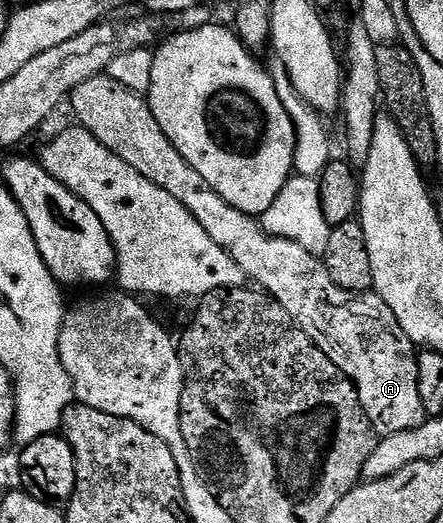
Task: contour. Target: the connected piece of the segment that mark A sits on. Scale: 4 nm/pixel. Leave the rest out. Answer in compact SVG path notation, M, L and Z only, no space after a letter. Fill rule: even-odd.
M107 73L86 80L86 84L78 84L78 88L74 88L70 95L71 102L77 120L92 133L91 137L95 141L105 146L114 156L126 160L126 164L130 164L134 172L142 172L146 180L170 192L170 196L174 196L174 200L185 206L194 220L198 220L198 224L206 228L206 236L210 236L210 240L221 246L232 257L234 264L242 268L245 279L252 281L253 278L256 281L253 283L259 289L271 294L278 304L282 304L282 308L286 308L286 312L290 312L302 332L306 332L306 336L310 336L310 340L314 340L314 344L322 348L322 352L326 352L326 356L330 356L330 360L334 360L338 369L356 386L362 408L377 435L416 430L421 426L426 415L422 408L422 396L418 396L418 348L412 343L410 336L402 332L398 316L394 316L394 312L386 308L378 295L374 292L355 294L338 288L338 284L330 280L330 272L324 266L323 257L311 254L306 248L302 248L302 244L294 244L294 240L275 238L273 234L264 231L263 225L253 215L238 212L238 208L226 204L226 200L222 200L222 196L210 189L206 180L202 180L202 176L198 176L198 172L194 172L194 168L186 164L178 148L170 144L158 120L154 120L154 112L147 101L130 88L114 81Z

